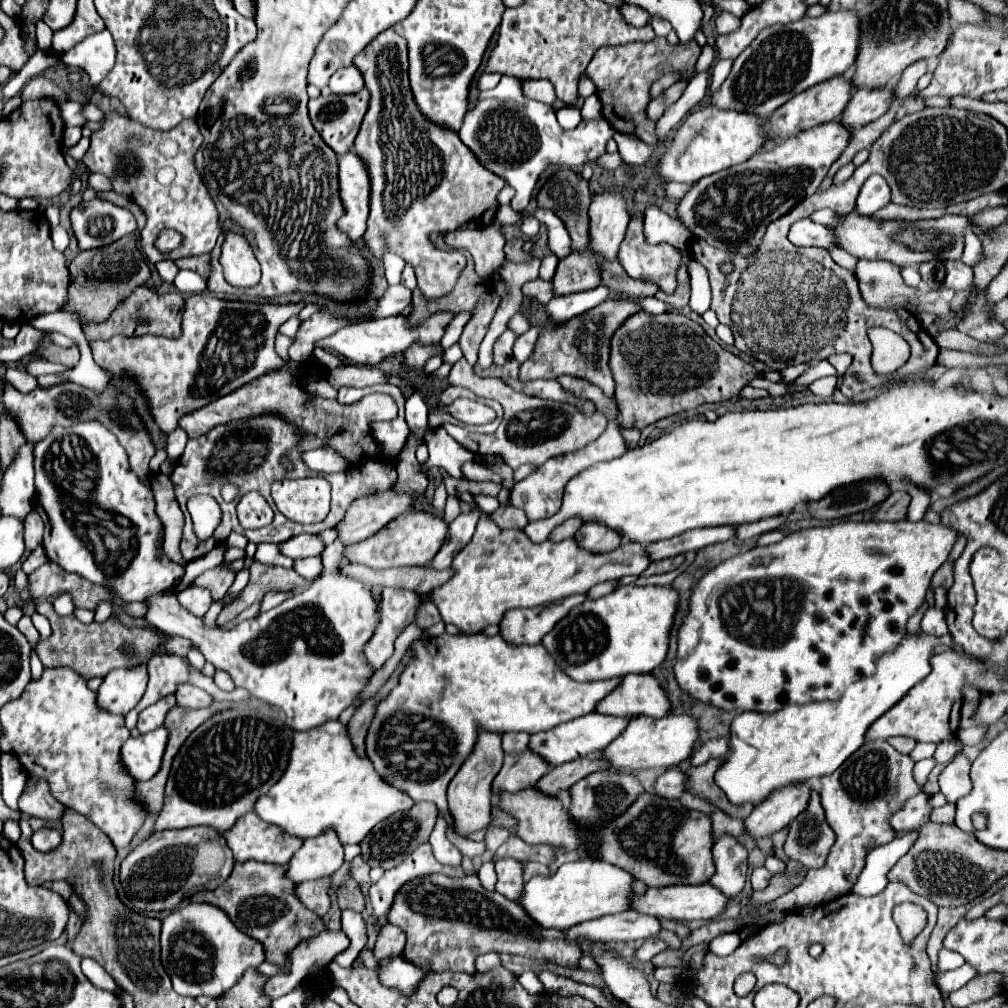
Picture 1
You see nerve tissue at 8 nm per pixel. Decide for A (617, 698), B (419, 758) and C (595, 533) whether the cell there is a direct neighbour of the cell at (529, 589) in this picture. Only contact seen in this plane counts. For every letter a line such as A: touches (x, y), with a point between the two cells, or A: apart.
A: apart
B: touches (471, 634)
C: touches (595, 551)

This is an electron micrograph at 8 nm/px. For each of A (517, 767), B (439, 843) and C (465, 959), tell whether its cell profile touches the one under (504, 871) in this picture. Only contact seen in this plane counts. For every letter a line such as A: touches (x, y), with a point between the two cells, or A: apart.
A: apart
B: apart
C: touches (505, 897)

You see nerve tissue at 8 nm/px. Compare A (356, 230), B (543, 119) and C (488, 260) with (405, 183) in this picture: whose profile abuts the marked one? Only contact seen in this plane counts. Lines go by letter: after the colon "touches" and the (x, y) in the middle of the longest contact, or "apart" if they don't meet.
A: touches (369, 188)
B: touches (480, 162)
C: touches (457, 230)

